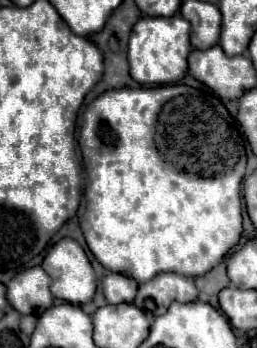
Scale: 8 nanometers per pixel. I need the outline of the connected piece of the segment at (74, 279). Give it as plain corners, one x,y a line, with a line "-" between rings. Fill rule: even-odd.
74,239
58,241
42,261
42,269
52,277
52,295
72,305
92,301
96,291
96,275
84,253

